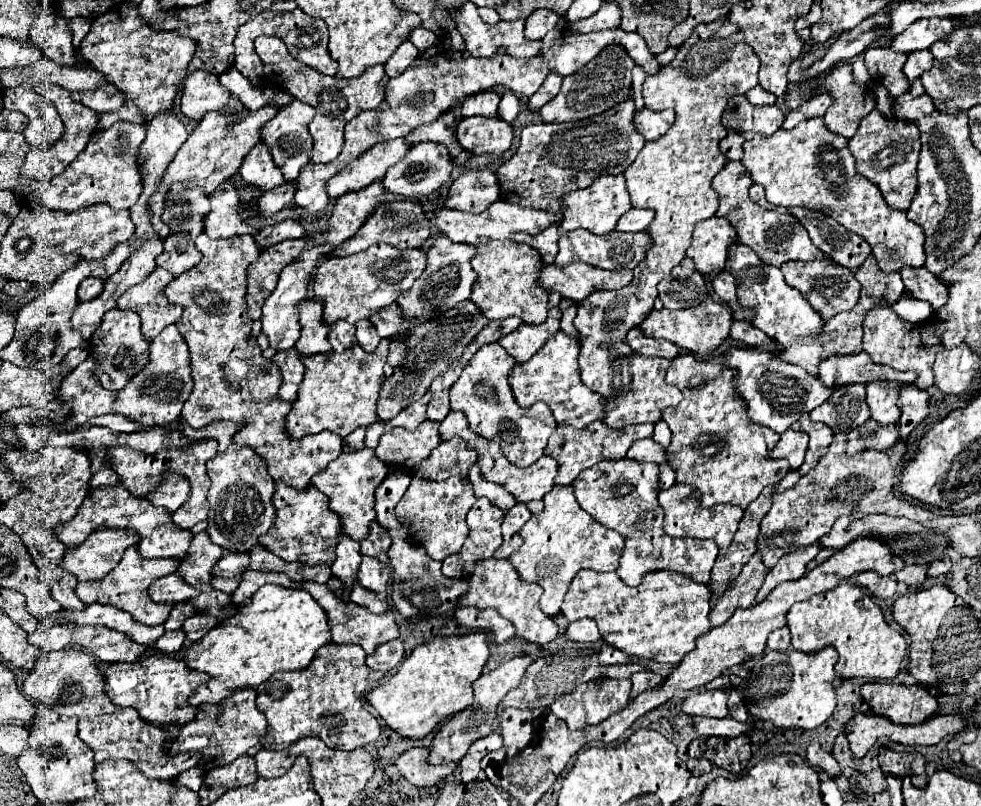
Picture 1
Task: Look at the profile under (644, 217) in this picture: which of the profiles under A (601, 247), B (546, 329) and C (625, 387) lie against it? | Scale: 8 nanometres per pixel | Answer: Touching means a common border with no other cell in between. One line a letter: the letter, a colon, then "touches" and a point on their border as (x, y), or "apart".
A: touches (629, 231)
B: apart
C: touches (648, 209)

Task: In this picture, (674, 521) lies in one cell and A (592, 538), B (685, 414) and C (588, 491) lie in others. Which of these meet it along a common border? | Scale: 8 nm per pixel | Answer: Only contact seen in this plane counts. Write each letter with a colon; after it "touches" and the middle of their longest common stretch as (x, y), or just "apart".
A: apart
B: touches (701, 497)
C: touches (680, 537)

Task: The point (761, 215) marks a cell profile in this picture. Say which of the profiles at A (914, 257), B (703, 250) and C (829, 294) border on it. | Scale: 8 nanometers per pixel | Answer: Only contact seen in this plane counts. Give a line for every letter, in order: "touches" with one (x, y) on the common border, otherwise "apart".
A: touches (747, 170)
B: touches (731, 224)
C: touches (802, 260)

